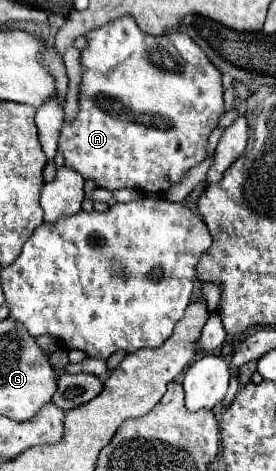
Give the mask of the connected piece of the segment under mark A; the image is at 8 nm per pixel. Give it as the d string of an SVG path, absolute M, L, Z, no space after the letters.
M120 17L108 25L102 25L86 35L88 45L80 53L81 83L80 83L80 107L78 115L74 121L64 119L64 125L60 129L60 141L58 141L58 151L62 153L66 167L80 173L86 181L94 181L96 187L116 191L116 189L138 189L142 193L164 193L170 185L178 183L184 173L192 167L196 167L200 161L206 159L206 143L210 131L216 127L218 117L224 113L224 99L222 99L222 73L208 61L206 53L184 33L172 33L172 35L146 35L140 31L136 21L132 17Z

